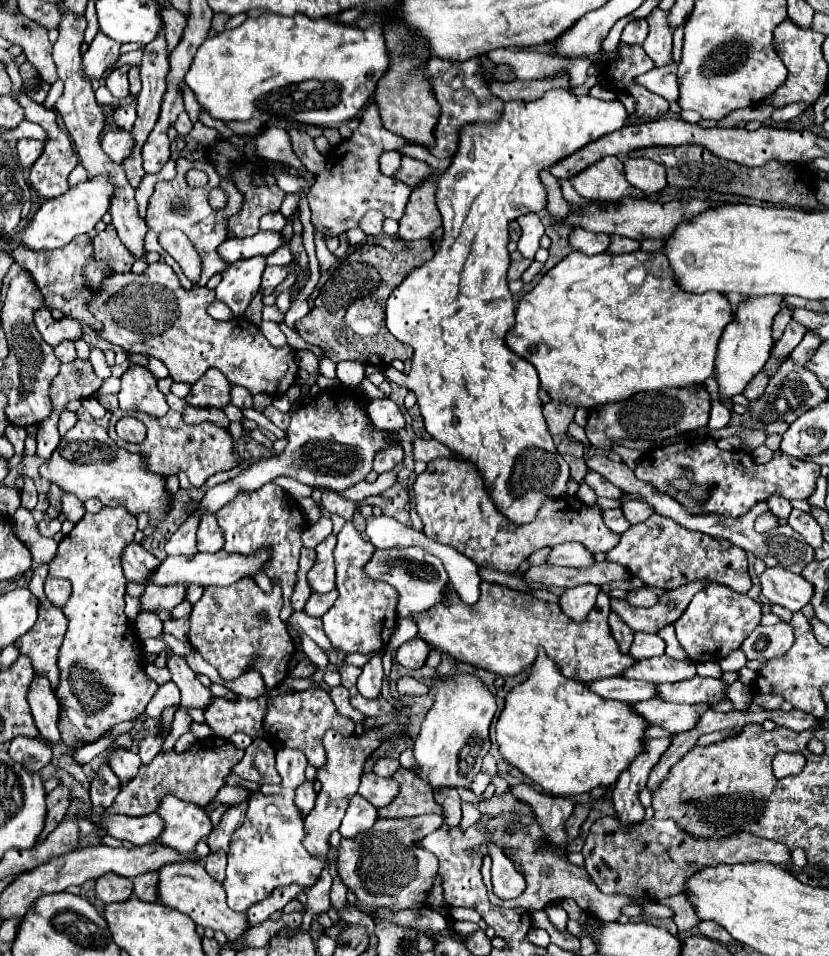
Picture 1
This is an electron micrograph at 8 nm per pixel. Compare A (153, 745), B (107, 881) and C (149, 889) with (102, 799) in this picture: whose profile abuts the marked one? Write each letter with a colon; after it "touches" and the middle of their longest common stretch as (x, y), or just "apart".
A: apart
B: apart
C: apart

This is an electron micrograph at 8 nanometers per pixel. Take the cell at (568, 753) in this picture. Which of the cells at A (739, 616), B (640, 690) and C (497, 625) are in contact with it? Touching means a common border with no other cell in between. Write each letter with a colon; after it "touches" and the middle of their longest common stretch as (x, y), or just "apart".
A: apart
B: touches (606, 698)
C: touches (556, 668)

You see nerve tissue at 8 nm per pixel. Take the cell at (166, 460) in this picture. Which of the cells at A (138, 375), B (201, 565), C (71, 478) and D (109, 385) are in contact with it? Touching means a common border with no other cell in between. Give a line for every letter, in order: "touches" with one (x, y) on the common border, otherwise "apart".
A: touches (139, 411)
B: apart
C: touches (133, 453)
D: touches (107, 394)

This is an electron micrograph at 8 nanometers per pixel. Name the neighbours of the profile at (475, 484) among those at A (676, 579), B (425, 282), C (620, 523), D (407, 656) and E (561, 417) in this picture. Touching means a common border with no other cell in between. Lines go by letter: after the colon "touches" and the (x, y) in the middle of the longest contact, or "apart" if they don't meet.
A: touches (614, 545)
B: touches (494, 503)
C: touches (606, 525)
D: apart
E: apart

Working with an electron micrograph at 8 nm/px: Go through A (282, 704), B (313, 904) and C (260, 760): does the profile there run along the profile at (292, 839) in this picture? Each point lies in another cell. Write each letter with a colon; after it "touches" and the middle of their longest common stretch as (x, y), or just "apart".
A: touches (297, 748)
B: touches (319, 875)
C: touches (275, 767)

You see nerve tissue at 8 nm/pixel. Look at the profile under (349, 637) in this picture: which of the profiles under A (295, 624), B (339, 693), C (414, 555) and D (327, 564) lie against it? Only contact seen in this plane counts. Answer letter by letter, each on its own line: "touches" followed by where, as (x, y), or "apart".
A: touches (325, 634)
B: apart
C: touches (382, 581)
D: touches (334, 562)

